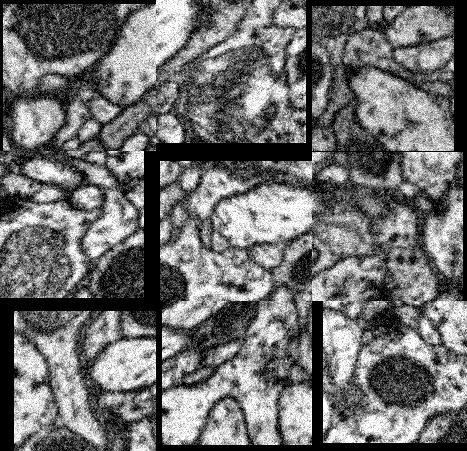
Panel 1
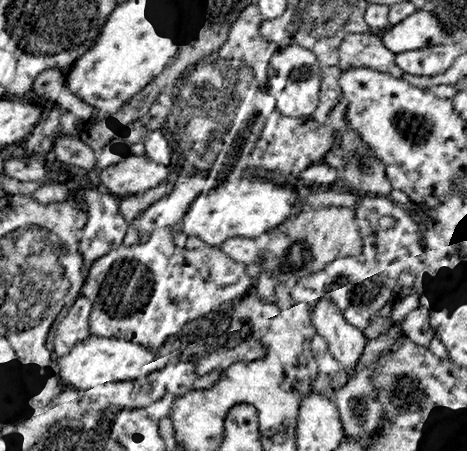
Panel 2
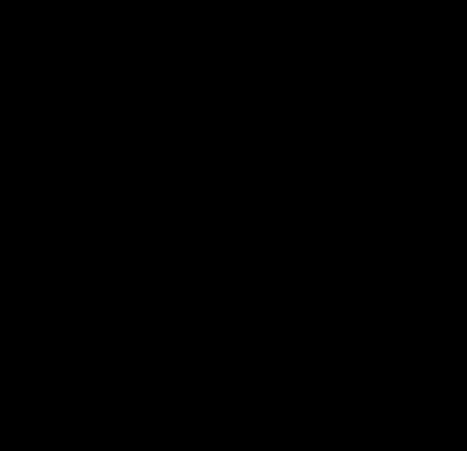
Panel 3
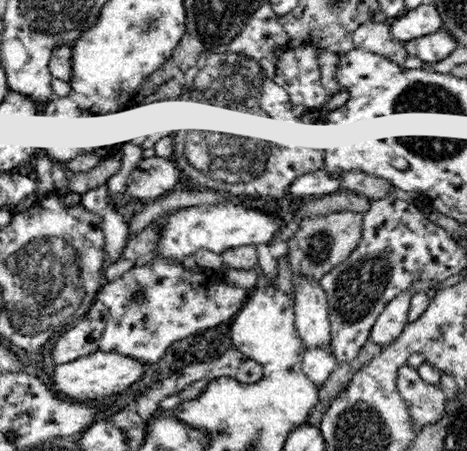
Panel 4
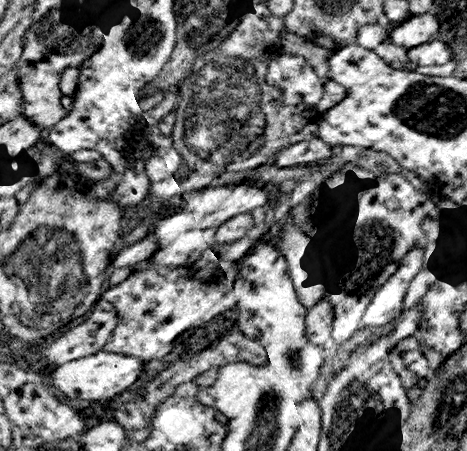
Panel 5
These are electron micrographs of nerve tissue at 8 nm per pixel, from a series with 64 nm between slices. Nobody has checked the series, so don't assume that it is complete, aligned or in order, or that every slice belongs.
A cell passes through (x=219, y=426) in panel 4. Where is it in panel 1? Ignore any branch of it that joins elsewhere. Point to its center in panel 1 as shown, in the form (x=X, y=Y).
(x=257, y=374)

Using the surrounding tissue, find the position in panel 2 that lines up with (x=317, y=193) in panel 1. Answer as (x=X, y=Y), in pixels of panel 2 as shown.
(x=311, y=190)

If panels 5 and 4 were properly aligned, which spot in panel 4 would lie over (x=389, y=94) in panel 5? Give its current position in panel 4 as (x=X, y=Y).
(x=388, y=95)

